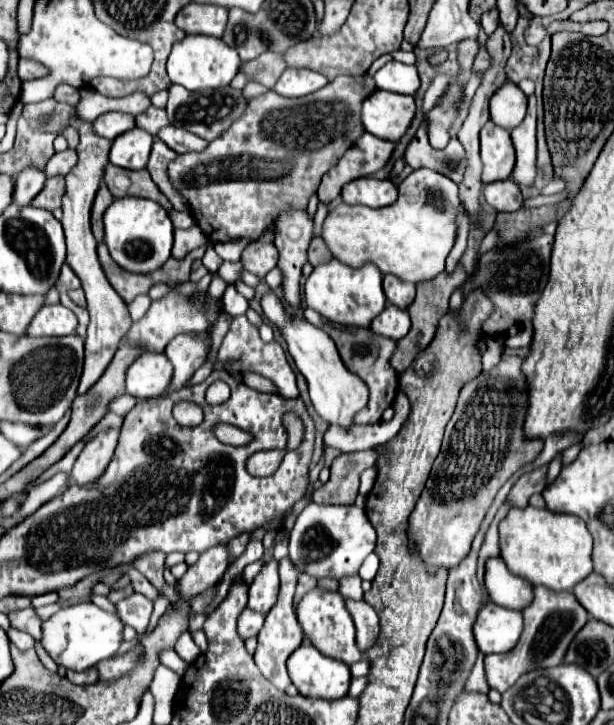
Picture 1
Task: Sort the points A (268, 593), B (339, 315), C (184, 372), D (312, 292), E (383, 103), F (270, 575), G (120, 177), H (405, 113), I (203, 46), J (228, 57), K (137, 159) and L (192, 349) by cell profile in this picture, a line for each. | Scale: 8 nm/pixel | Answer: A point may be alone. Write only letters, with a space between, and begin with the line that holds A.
A F
B D
C L
E H
G
I J
K

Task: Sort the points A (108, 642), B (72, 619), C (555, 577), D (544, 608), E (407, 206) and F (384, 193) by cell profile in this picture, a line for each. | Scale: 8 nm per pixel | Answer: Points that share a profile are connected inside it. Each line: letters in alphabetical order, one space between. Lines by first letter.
A B
C
D
E
F

